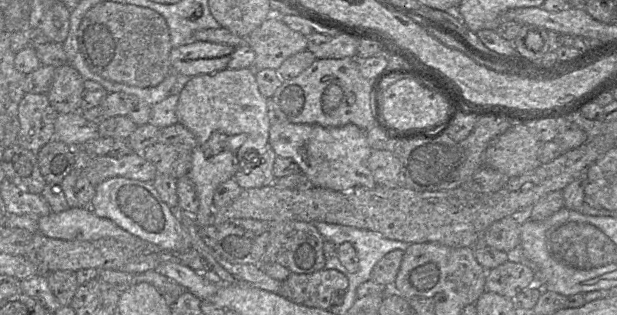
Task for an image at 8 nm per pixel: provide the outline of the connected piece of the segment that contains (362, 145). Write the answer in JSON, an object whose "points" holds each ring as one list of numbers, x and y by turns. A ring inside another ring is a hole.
{"points":[[272,122,269,148,280,158,291,159,313,187,348,192,355,188,375,188,377,183,367,166,372,152,366,131,353,124,323,127,310,124]]}

